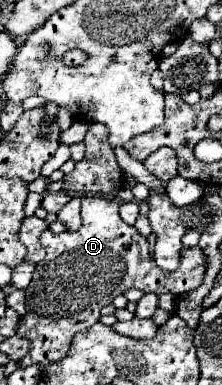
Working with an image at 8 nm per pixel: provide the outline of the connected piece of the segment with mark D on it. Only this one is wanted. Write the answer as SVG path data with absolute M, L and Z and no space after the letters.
M86 195L82 197L82 227L74 233L64 231L60 235L52 233L50 229L46 229L40 235L40 243L46 249L46 259L40 261L36 265L32 283L26 289L26 315L20 317L16 335L28 339L32 343L32 351L28 351L28 355L20 361L20 367L28 367L28 365L40 365L42 369L46 369L50 363L64 359L64 355L70 349L70 341L74 337L74 333L84 331L88 327L92 327L94 323L100 321L100 309L108 303L112 303L112 299L116 295L122 295L124 291L132 289L132 285L136 289L142 289L144 293L174 293L174 295L184 295L192 289L196 289L202 279L204 279L204 267L206 261L204 253L200 251L200 247L182 247L182 257L180 257L180 267L176 271L164 271L160 267L156 267L154 259L150 257L150 245L146 241L146 237L142 237L136 227L126 225L120 215L120 201L116 199L106 199L106 197L92 197Z

